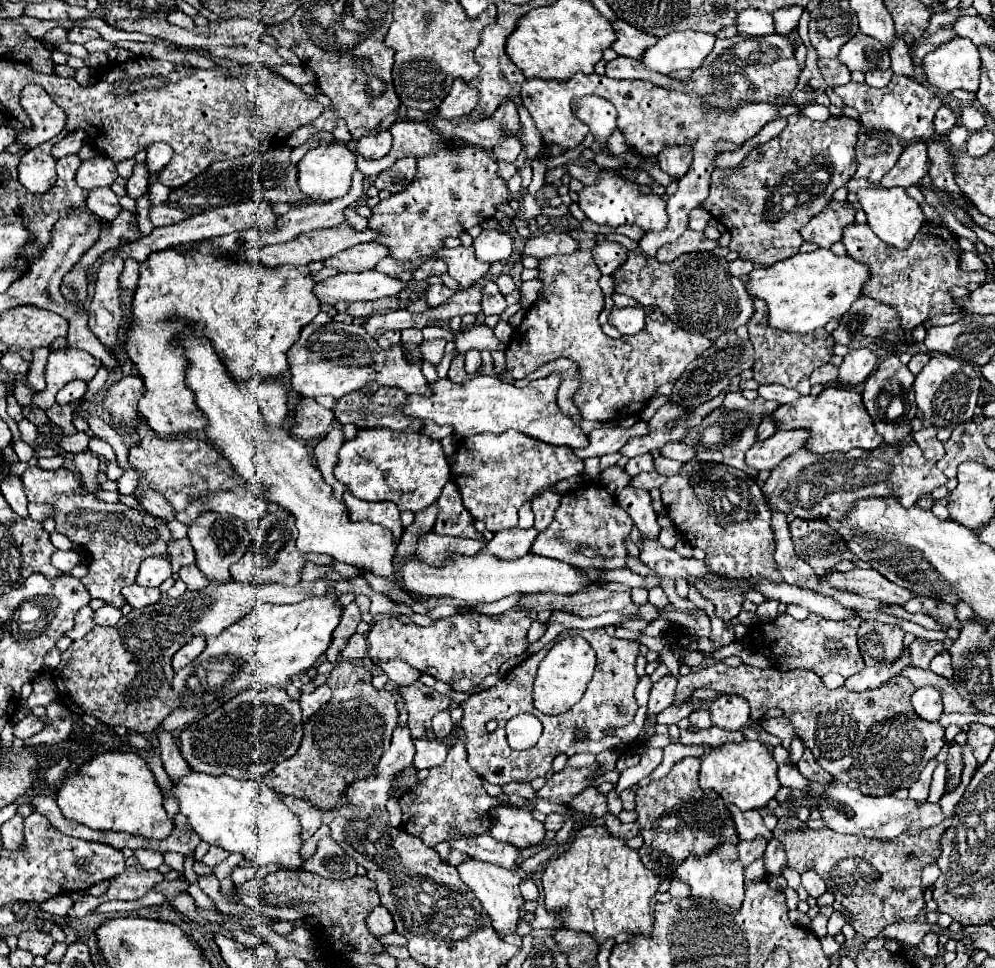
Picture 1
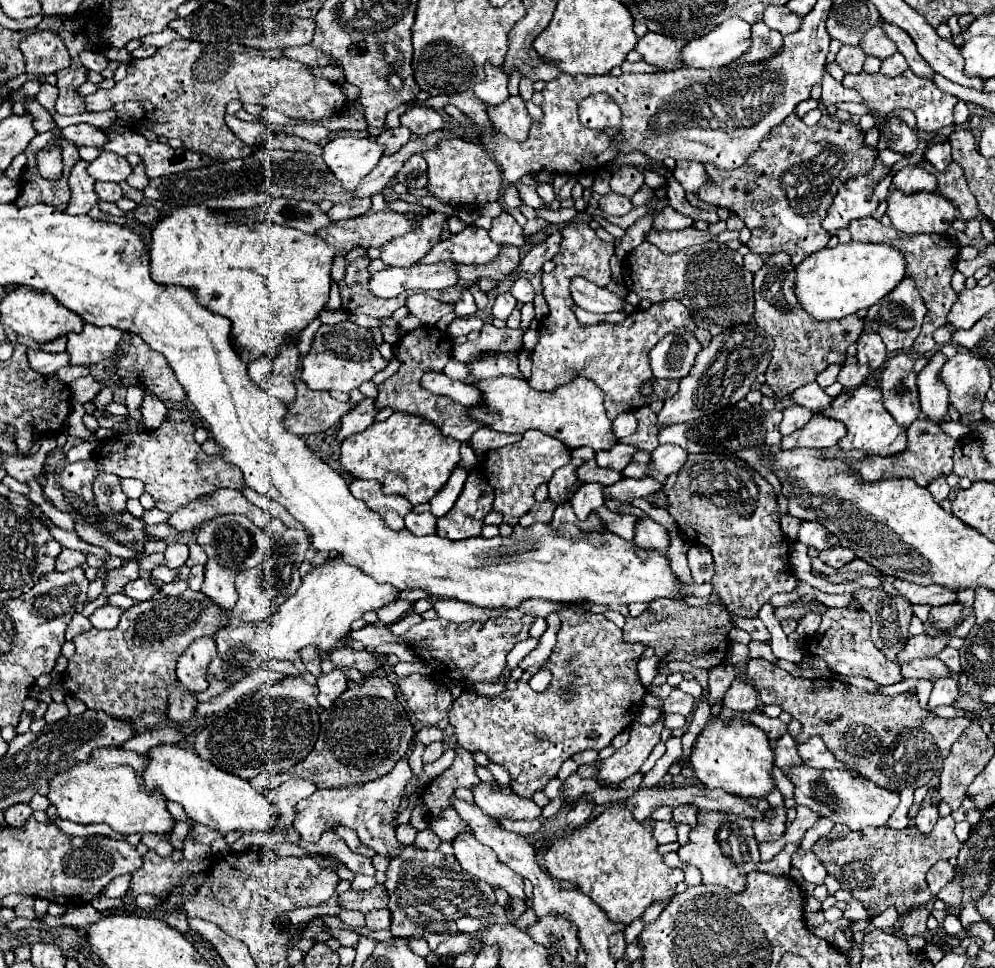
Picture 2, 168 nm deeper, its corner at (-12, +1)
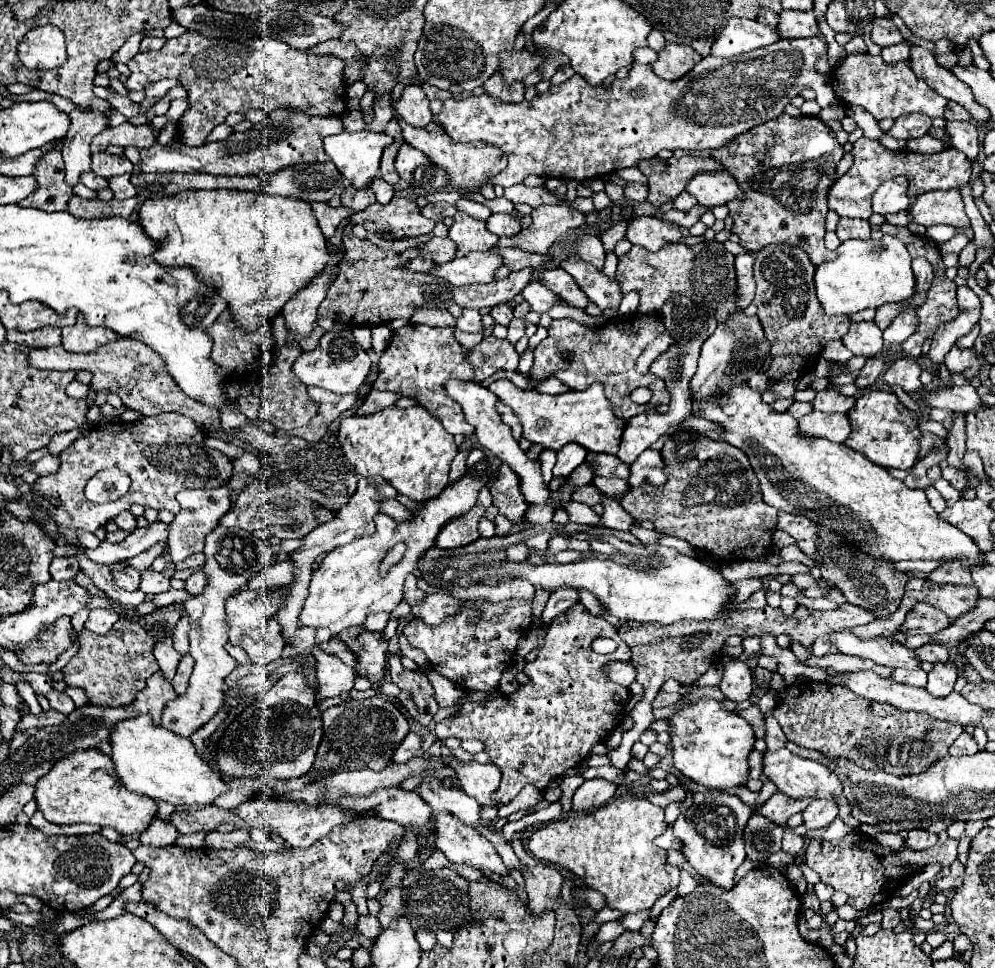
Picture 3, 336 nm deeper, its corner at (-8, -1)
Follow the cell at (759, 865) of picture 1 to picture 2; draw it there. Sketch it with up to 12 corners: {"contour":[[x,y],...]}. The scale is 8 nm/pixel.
{"contour":[[760,844],[762,862],[772,860],[784,846],[776,844]]}

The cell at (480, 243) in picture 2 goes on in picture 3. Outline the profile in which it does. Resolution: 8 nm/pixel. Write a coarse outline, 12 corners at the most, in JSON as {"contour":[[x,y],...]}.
{"contour":[[456,212],[448,236],[458,256],[492,250],[484,220]]}

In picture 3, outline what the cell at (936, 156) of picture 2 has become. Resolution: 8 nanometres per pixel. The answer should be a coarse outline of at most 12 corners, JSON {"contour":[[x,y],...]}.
{"contour":[[932,136],[912,138],[908,150],[936,154],[944,144]]}

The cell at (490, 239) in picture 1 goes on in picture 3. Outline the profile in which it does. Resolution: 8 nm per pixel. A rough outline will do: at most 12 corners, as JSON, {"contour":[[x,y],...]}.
{"contour":[[492,214],[486,224],[498,236],[516,236],[520,222],[512,214]]}

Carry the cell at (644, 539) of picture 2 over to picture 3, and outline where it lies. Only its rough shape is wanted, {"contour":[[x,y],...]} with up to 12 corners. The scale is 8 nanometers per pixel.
{"contour":[[602,498],[602,526],[628,532],[636,522],[616,500]]}

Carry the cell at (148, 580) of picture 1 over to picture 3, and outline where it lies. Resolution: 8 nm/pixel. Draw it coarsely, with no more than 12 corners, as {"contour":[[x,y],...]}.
{"contour":[[232,488],[182,490],[168,526],[174,564],[204,550],[230,510]]}

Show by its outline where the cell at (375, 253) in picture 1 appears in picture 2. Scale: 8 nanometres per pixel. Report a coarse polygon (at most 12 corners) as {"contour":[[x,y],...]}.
{"contour":[[424,216],[420,232],[380,246],[386,266],[416,264],[438,240],[446,216]]}

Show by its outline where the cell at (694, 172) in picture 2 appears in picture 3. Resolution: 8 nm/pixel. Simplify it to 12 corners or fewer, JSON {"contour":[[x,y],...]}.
{"contour":[[730,172],[696,174],[686,192],[708,208],[740,200]]}

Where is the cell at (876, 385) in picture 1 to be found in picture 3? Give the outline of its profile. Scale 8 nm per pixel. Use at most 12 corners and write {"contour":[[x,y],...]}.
{"contour":[[900,358],[884,372],[888,386],[922,390],[922,368],[914,358]]}

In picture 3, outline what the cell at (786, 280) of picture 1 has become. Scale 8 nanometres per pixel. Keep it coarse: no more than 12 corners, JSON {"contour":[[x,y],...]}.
{"contour":[[894,236],[846,240],[816,268],[826,314],[904,302],[916,292]]}

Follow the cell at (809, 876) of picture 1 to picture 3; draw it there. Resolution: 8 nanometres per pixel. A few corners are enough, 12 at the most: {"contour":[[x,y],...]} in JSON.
{"contour":[[784,826],[782,850],[796,856],[804,848],[804,838]]}

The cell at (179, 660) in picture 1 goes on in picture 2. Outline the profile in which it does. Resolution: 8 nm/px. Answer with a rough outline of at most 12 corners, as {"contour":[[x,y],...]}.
{"contour":[[196,638],[180,656],[178,680],[206,690],[204,670],[216,656],[214,638]]}

